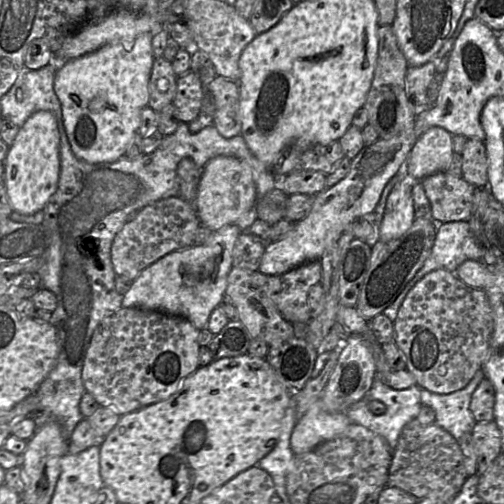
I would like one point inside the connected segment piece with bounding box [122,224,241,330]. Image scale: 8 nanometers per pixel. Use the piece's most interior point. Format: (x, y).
(190, 283)

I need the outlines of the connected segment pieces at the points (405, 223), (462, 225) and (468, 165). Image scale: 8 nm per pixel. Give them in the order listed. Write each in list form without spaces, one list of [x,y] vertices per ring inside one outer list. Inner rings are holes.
[[[403,172],[404,179],[398,181],[391,190],[383,219],[378,227],[379,239],[389,241],[400,238],[412,226],[416,216],[412,187],[418,180]]]
[[[467,221],[438,223],[435,242],[429,257],[397,298],[383,311],[383,314],[394,323],[405,297],[427,273],[437,269],[455,272],[464,261],[482,261],[482,258],[482,248],[476,242]]]
[[[468,138],[462,156],[462,177],[476,188],[488,186],[488,160],[485,144],[476,138]]]

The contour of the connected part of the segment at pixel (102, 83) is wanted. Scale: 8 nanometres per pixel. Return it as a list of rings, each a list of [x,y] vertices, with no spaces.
[[[142,33],[133,42],[110,43],[98,50],[71,59],[60,61],[54,58],[57,71],[54,79],[54,91],[61,108],[64,128],[73,153],[88,163],[111,163],[126,155],[134,135],[141,124],[141,114],[148,106],[149,80],[154,63],[151,33]]]

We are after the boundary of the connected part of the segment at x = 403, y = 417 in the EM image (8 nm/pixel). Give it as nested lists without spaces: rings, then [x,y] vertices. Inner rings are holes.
[[[377,374],[368,391],[368,396],[365,396],[363,399],[351,405],[346,413],[351,423],[362,425],[383,437],[389,447],[394,451],[404,426],[415,419],[419,414],[421,405],[423,405],[421,402],[422,389],[424,388],[421,388],[419,385],[414,385],[407,389],[397,390],[385,384],[383,379]],[[370,399],[379,400],[385,404],[386,411],[383,415],[375,415],[370,411],[368,406]]]

